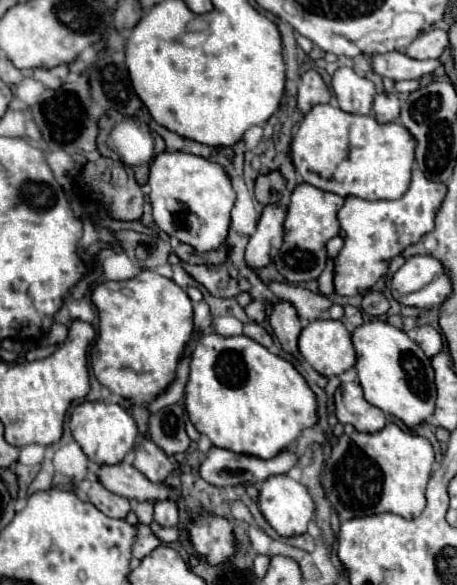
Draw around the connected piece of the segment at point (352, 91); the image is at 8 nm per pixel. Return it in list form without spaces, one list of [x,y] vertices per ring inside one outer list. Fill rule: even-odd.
[[[338,67],[332,75],[332,89],[338,97],[340,109],[360,115],[372,111],[372,99],[376,95],[374,83],[366,77],[360,77],[354,69]]]

